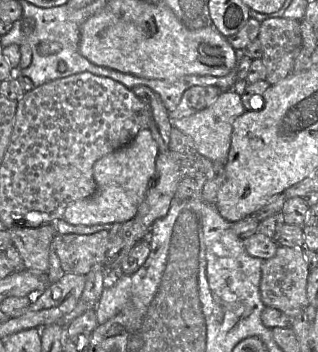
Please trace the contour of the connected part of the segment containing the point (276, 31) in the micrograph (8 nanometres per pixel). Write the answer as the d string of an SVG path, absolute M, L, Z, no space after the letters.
M285 17L265 19L261 22L258 39L266 67L265 80L275 85L293 72L302 44L300 21Z

